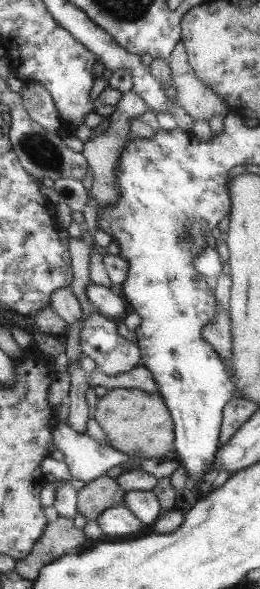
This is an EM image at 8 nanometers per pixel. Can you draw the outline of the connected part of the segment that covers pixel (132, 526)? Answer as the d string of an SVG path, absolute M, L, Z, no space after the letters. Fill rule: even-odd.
M123 502L103 510L95 521L102 534L112 540L121 540L125 536L131 536L142 526L141 521L133 516Z

